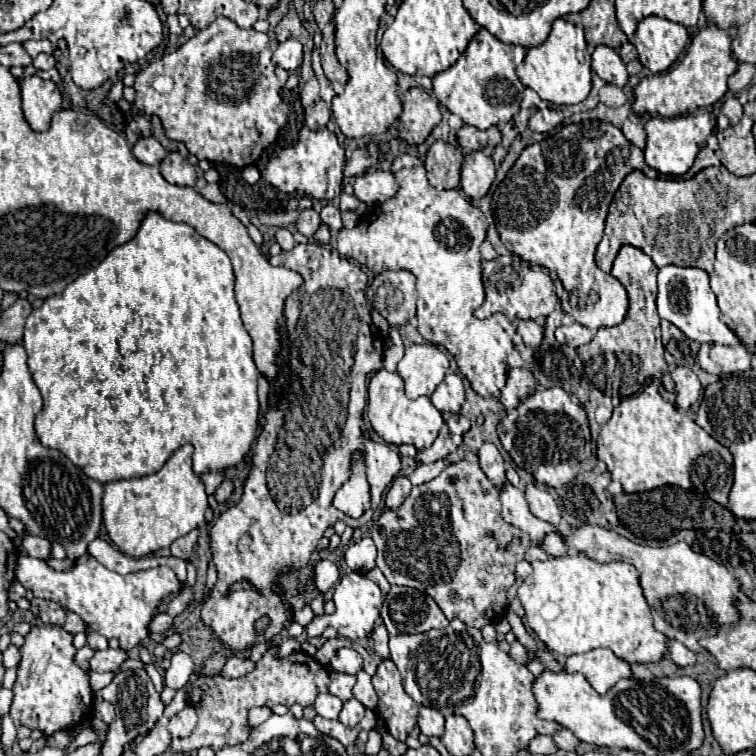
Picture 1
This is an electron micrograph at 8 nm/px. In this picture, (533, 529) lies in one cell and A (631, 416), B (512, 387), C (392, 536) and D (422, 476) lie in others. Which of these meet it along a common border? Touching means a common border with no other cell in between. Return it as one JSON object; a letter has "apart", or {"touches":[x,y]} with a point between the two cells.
{"A":"apart","B":"apart","C":{"touches":[509,522]},"D":"apart"}

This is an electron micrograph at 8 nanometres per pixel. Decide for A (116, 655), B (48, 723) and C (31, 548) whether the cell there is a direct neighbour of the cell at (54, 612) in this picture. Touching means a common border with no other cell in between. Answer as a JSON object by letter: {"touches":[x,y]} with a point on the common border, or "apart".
{"A":"apart","B":{"touches":[49,625]},"C":"apart"}

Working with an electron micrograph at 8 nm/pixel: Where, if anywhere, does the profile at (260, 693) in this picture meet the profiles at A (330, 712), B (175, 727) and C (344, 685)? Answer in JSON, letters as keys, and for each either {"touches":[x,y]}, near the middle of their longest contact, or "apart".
{"A":{"touches":[317,695]},"B":{"touches":[196,722]},"C":{"touches":[329,683]}}

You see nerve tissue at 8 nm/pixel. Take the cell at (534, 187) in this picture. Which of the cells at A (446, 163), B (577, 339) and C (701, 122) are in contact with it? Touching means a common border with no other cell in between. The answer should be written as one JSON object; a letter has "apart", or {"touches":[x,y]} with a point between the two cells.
{"A":"apart","B":{"touches":[585,326]},"C":{"touches":[647,164]}}

